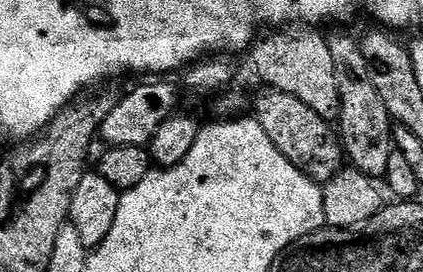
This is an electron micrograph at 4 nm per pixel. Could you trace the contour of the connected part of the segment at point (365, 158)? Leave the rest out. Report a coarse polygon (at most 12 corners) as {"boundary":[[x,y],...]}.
{"boundary":[[359,39],[326,42],[339,81],[338,130],[359,173],[385,179],[394,121]]}

